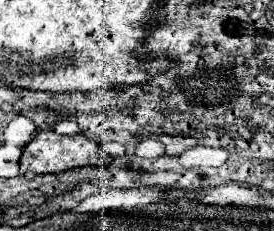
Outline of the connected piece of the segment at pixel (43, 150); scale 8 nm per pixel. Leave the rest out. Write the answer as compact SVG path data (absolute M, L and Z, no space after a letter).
M54 130L38 132L32 142L24 146L22 158L20 158L20 176L38 176L38 174L58 174L66 172L70 168L82 168L82 166L108 166L112 158L102 152L96 140L86 138L84 134L74 136L60 136Z

